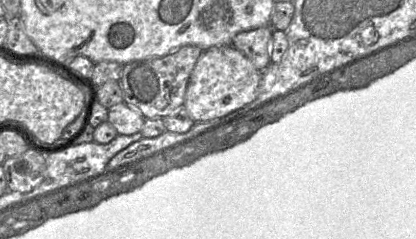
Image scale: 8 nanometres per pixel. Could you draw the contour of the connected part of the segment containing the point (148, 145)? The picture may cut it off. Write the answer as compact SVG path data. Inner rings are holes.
M214 118L208 121L195 122L187 132L165 131L156 137L142 137L115 154L107 163L106 169L113 169L120 164L149 155L220 122L223 122L221 118Z

